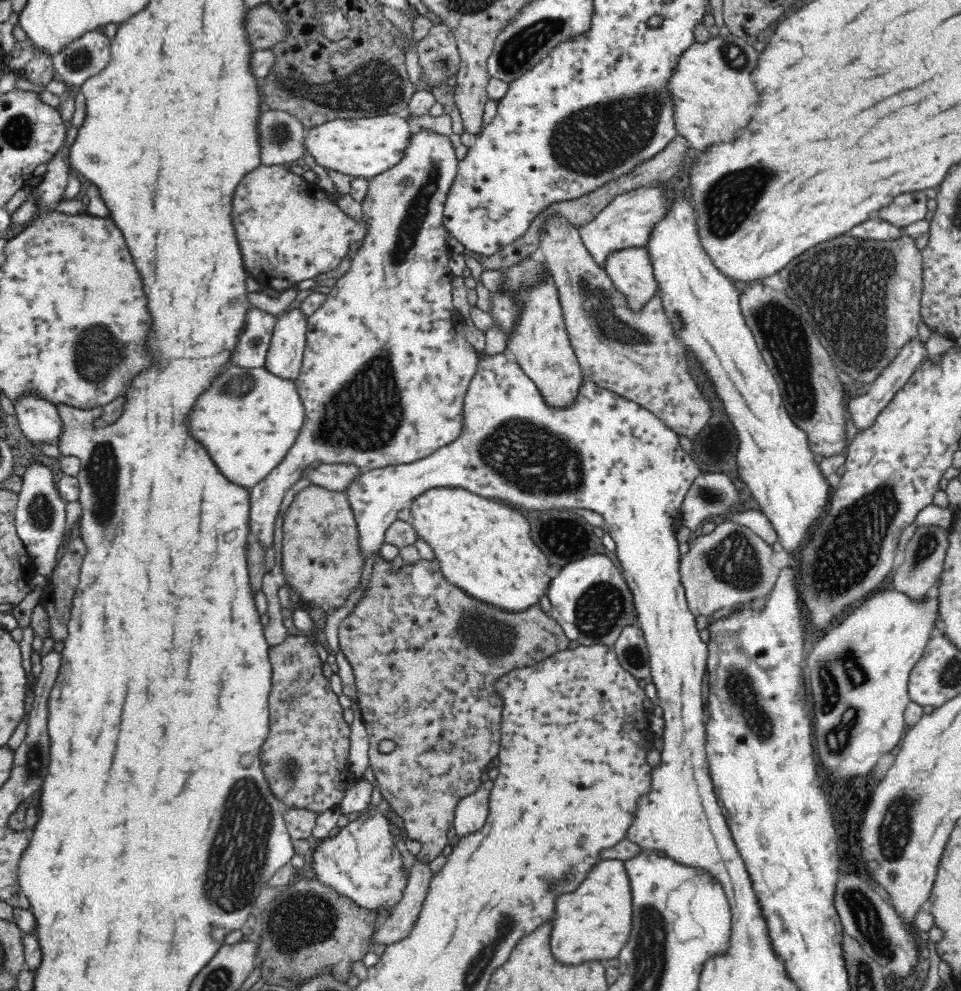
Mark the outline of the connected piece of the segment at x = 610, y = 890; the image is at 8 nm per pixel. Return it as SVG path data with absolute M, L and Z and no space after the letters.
M601 860L586 874L586 880L580 882L580 886L570 892L558 896L555 902L554 920L550 918L550 948L554 958L560 964L574 964L578 966L582 962L604 960L604 964L610 958L618 958L622 946L628 942L632 928L632 893L628 873L626 872L623 861Z

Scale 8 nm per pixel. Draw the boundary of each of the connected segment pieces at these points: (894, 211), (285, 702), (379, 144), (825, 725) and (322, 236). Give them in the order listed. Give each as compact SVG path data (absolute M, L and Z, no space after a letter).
M924 191L902 193L894 198L888 206L879 210L877 216L904 229L912 222L924 220L930 216L926 200Z
M288 635L284 642L270 647L272 665L271 691L268 697L269 732L262 746L262 768L270 790L288 807L296 807L305 813L323 813L338 808L346 788L356 782L348 771L351 728L342 715L338 696L332 691L330 681L322 673L323 663L317 648L306 635Z
M406 113L370 118L339 118L306 131L305 149L325 168L356 178L374 178L396 166L413 135Z
M886 584L882 592L877 593L876 596L872 596L872 598L868 598L868 600L866 600L860 608L856 608L848 618L844 618L840 626L828 630L828 632L825 632L826 635L824 637L818 638L818 642L812 644L814 648L810 650L810 654L808 654L808 658L806 658L806 664L808 664L808 672L810 672L810 688L812 688L814 718L816 718L816 722L814 722L816 738L813 738L813 745L818 749L818 756L822 767L824 767L826 773L828 772L828 780L830 780L832 784L838 784L838 782L844 784L844 782L848 782L848 780L851 781L856 777L866 776L876 767L876 763L883 754L890 752L900 744L902 740L900 736L904 734L904 728L906 728L907 725L904 720L904 712L907 704L911 701L908 696L909 674L914 666L916 666L916 662L922 658L922 653L926 648L926 644L928 644L928 641L931 639L930 630L934 628L934 620L936 620L936 616L938 616L936 612L938 612L936 598L926 597L920 598L918 602L912 601L909 596L890 588L889 585Z
M261 164L245 174L240 184L234 188L230 214L232 214L234 233L240 245L244 268L257 280L262 289L274 287L280 290L282 287L294 286L306 278L315 278L318 274L338 268L350 244L363 242L369 227L362 216L355 219L342 211L330 194L318 187L317 183L308 182L302 175L292 173L282 164L272 166Z

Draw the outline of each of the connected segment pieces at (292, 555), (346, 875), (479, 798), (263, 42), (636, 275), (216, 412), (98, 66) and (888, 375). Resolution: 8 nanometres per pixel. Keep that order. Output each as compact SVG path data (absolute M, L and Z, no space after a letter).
M309 485L299 491L283 518L282 566L287 584L294 586L303 600L322 610L338 608L358 586L365 564L358 549L358 529L346 492Z
M376 809L362 812L357 819L342 827L336 836L323 838L312 849L311 870L318 881L350 898L362 909L378 912L387 907L390 914L402 900L410 872L404 867L402 855L394 844L388 820Z
M488 780L482 783L476 792L458 802L453 826L459 837L474 833L486 822L492 788L493 782Z
M262 3L246 12L244 18L246 43L252 52L268 49L286 34L286 25L270 5Z
M644 247L610 254L604 269L614 283L614 289L625 298L631 312L640 314L644 306L658 293L652 261Z
M230 362L224 364L210 381L210 388L206 388L200 398L196 398L194 408L188 410L186 424L190 428L190 434L194 438L200 438L198 442L208 450L220 473L235 485L250 489L282 462L301 430L304 405L298 397L296 383L274 376L266 367L249 369Z
M100 31L83 34L71 42L60 54L54 55L53 65L55 72L60 74L64 84L73 87L81 86L90 76L104 70L111 59L111 39Z
M916 337L913 341L907 344L906 350L904 350L900 357L894 362L890 363L882 372L878 378L869 385L866 390L867 394L854 397L847 400L847 412L852 417L854 427L860 431L864 431L870 426L874 426L876 418L888 403L896 396L896 393L910 380L910 377L914 374L916 367L922 364L927 357L925 345Z

